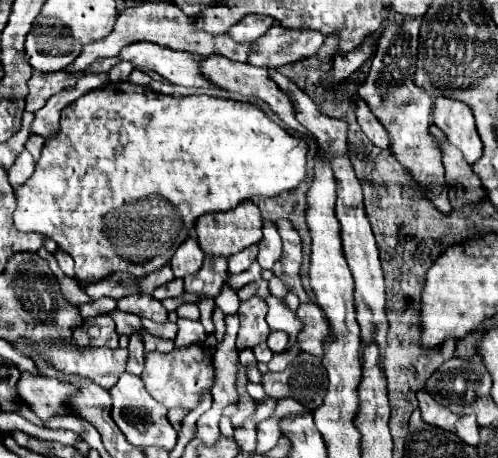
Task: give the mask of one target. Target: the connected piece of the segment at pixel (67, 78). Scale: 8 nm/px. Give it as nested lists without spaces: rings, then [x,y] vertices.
[[[34,72],[32,78],[28,80],[28,100],[26,100],[26,110],[28,112],[36,112],[44,106],[44,102],[62,92],[64,88],[70,88],[76,82],[76,78],[68,72],[52,72],[52,74],[42,74],[42,72]]]

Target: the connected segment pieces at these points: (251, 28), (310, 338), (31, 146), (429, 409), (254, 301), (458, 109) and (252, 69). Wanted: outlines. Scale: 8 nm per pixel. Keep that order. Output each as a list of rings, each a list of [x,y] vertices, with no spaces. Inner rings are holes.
[[[248,14],[244,16],[244,20],[240,20],[240,24],[234,24],[230,28],[230,36],[234,42],[254,42],[256,38],[260,38],[264,32],[268,32],[268,28],[274,24],[274,20],[270,16],[256,16],[256,14]]]
[[[306,302],[306,304],[298,306],[296,316],[304,324],[304,328],[296,336],[296,344],[298,344],[300,352],[308,352],[310,356],[320,358],[322,356],[322,338],[326,338],[328,330],[330,330],[330,326],[324,318],[324,312],[314,302]]]
[[[32,135],[28,144],[26,144],[26,150],[34,156],[34,160],[40,158],[40,150],[42,150],[42,144],[45,144],[46,139],[40,135]]]
[[[422,388],[422,390],[418,392],[418,402],[420,402],[422,416],[424,416],[424,420],[426,420],[428,424],[438,426],[438,428],[442,428],[442,430],[456,432],[458,422],[460,422],[460,416],[454,414],[454,412],[450,412],[446,406],[438,404],[426,388]]]
[[[250,298],[240,304],[240,330],[238,330],[238,350],[266,342],[270,328],[266,324],[268,306],[260,298]]]
[[[438,98],[432,110],[432,122],[446,134],[452,146],[456,146],[468,164],[474,164],[482,156],[482,142],[474,126],[472,110],[452,98]]]
[[[206,56],[206,58],[200,62],[200,68],[202,68],[204,76],[206,76],[212,84],[216,84],[218,88],[228,90],[228,92],[238,94],[238,96],[260,98],[260,100],[264,100],[264,102],[270,106],[270,110],[272,110],[274,114],[278,114],[280,120],[282,120],[288,128],[300,132],[302,136],[312,138],[312,134],[308,132],[308,128],[304,128],[304,126],[296,120],[296,110],[294,110],[290,98],[288,98],[288,96],[280,90],[280,86],[270,78],[268,68],[256,68],[256,66],[252,66],[252,64],[242,64],[242,62],[228,60],[228,58],[224,58],[224,56]]]

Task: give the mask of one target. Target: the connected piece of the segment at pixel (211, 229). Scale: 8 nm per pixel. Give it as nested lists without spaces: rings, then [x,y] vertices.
[[[246,200],[232,210],[218,212],[218,214],[204,214],[196,222],[196,240],[198,240],[204,254],[224,256],[224,258],[228,258],[228,256],[232,256],[232,254],[236,254],[236,252],[240,252],[252,244],[258,244],[262,240],[260,210],[256,208],[254,202]]]

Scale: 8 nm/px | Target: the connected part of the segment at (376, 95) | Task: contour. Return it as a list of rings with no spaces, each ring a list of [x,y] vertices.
[[[404,20],[400,26],[394,22],[384,30],[376,56],[372,58],[372,68],[366,80],[358,88],[358,96],[368,104],[374,116],[384,124],[390,136],[390,152],[408,170],[414,182],[420,184],[422,192],[432,200],[436,210],[442,214],[452,212],[448,202],[448,186],[444,180],[442,154],[434,148],[434,138],[428,134],[432,98],[428,92],[414,84],[416,70],[416,50],[418,50],[418,20]]]

